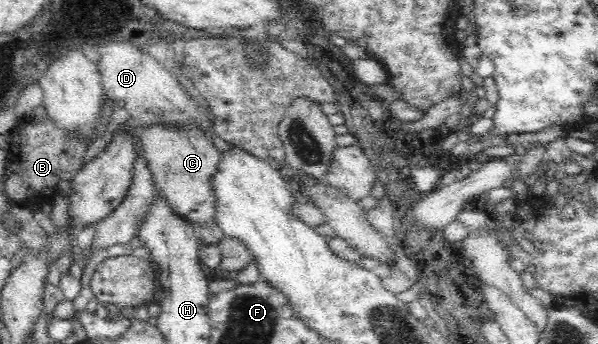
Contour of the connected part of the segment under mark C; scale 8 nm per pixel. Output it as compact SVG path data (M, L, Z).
M151 124L150 126L142 127L143 131L140 135L141 151L146 161L146 166L151 171L155 188L164 196L164 200L168 203L178 215L189 219L193 223L208 223L215 219L215 191L214 184L210 183L214 179L214 171L218 167L218 162L221 161L221 153L206 138L198 128L193 130L192 137L182 126L160 126L160 124Z

